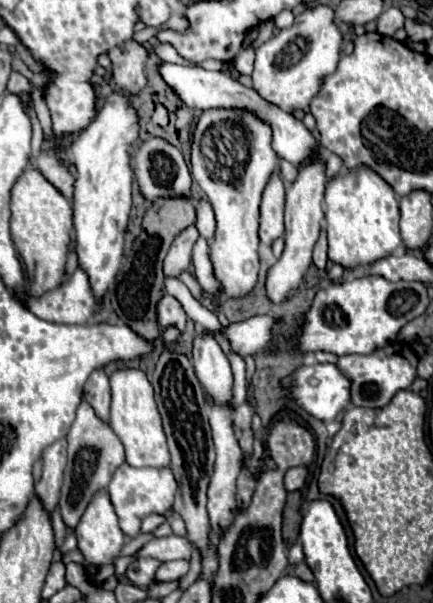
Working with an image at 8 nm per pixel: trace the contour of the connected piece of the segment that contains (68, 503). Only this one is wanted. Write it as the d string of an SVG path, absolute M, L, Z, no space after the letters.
M82 400L76 412L76 420L68 432L68 464L64 470L64 484L60 492L60 510L66 526L74 528L78 524L90 498L98 492L98 488L106 488L110 484L114 470L124 462L124 446L114 434L112 426L108 422L102 422L102 418L94 414L94 408L86 400Z

